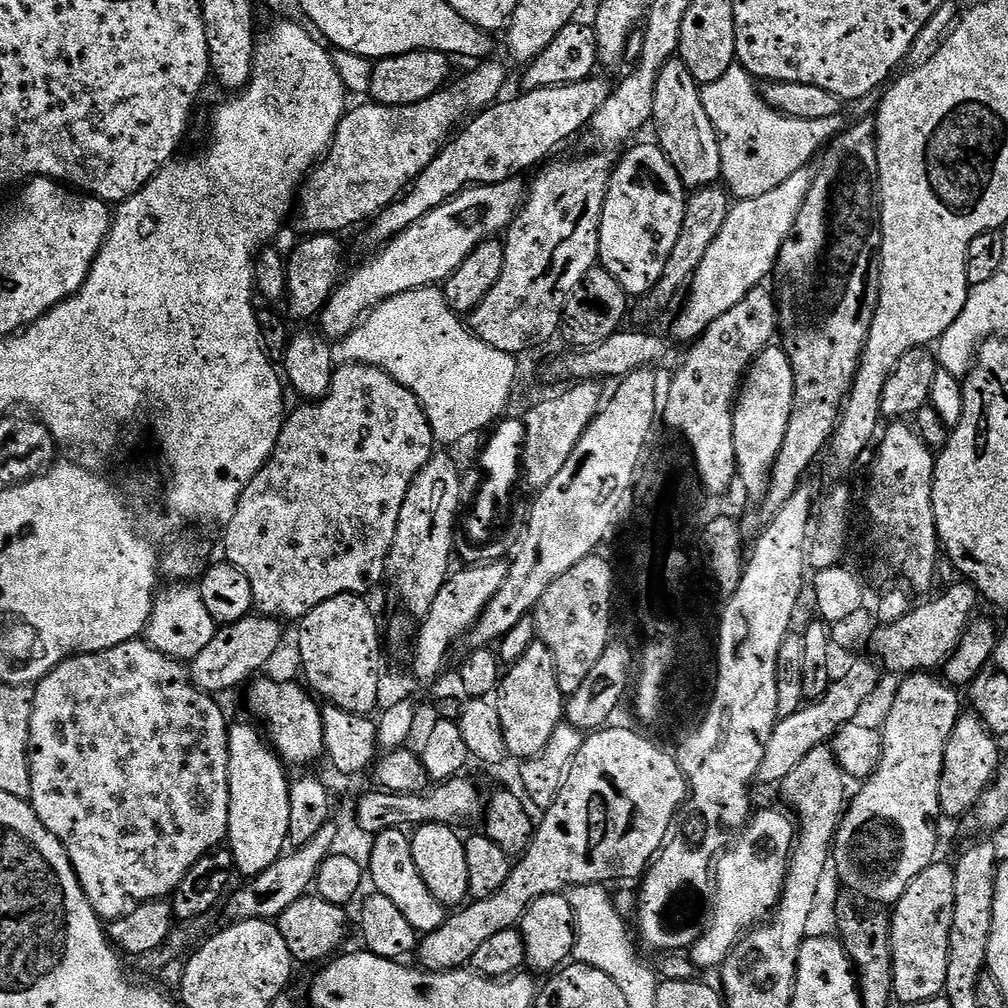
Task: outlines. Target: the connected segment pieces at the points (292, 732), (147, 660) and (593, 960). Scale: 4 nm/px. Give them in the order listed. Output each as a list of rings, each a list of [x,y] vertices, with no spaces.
[[[256,678],[251,681],[252,689],[248,692],[249,710],[269,724],[268,732],[266,728],[267,739],[275,753],[288,766],[312,764],[319,756],[321,758],[325,755],[321,705],[313,699],[307,687],[299,686],[296,682],[279,684],[265,678]]]
[[[140,638],[127,640],[113,649],[70,657],[46,673],[35,685],[34,691],[30,696],[32,713],[28,735],[30,803],[42,826],[46,826],[46,830],[62,842],[90,906],[101,921],[111,922],[127,914],[134,902],[171,897],[190,866],[194,866],[194,862],[206,853],[219,849],[228,835],[229,725],[221,708],[212,701],[215,699],[209,693],[193,684],[189,669],[181,661],[171,660]]]
[[[577,884],[567,889],[566,897],[573,908],[576,926],[576,944],[571,959],[577,964],[594,966],[594,970],[602,970],[602,974],[617,982],[636,980],[640,976],[640,956],[632,946],[633,935],[631,938],[628,934],[628,928],[608,890],[603,884]]]

